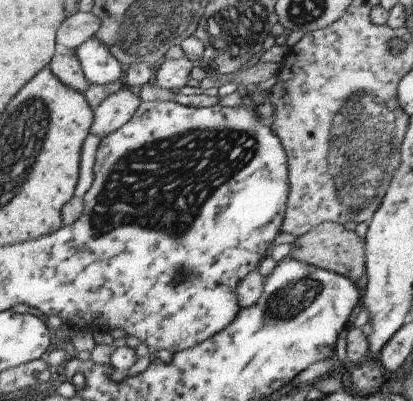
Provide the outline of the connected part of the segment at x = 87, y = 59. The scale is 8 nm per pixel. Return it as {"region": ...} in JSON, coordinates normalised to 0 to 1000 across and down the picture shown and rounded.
{"region":[[[218,92],[182,125],[182,135],[220,209],[266,209],[300,200],[300,160],[271,135],[247,97]]]}

